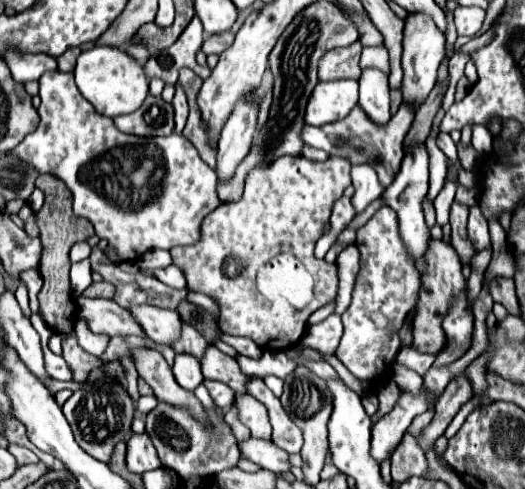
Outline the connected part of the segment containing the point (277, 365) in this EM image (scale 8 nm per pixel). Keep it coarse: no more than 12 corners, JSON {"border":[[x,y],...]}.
{"border":[[264,351],[260,359],[240,355],[244,373],[284,379],[296,367],[284,351]]}

